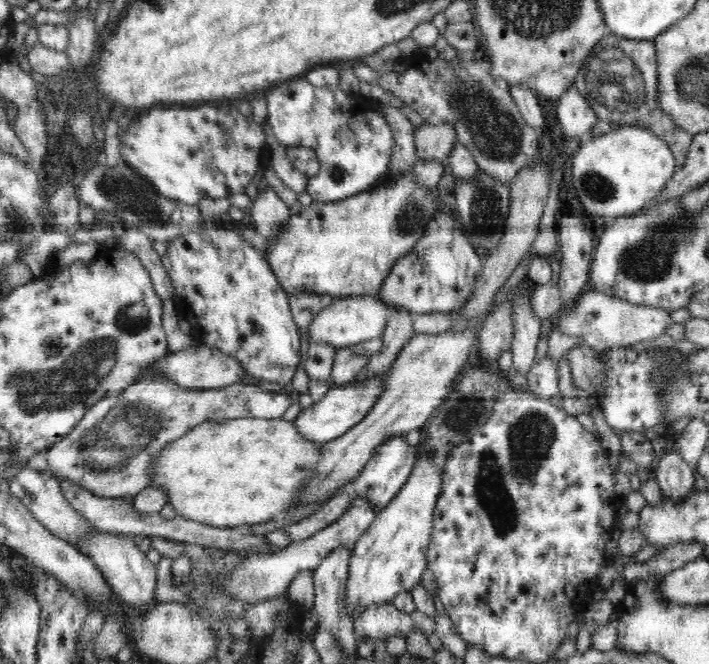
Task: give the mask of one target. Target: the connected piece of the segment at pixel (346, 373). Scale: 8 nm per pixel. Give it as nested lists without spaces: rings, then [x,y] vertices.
[[[349,346],[336,347],[330,385],[343,385],[356,379],[358,373],[368,364],[371,356],[352,353]]]

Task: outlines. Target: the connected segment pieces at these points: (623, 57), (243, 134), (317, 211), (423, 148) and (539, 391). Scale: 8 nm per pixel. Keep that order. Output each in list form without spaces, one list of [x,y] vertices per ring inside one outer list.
[[[607,33],[593,48],[593,52],[589,55],[575,79],[575,85],[579,92],[582,96],[589,99],[589,105],[600,120],[613,123],[614,125],[627,125],[635,122],[638,126],[649,129],[655,135],[658,135],[658,138],[665,139],[669,143],[669,147],[675,156],[676,170],[680,170],[684,166],[693,136],[676,125],[676,122],[674,122],[674,119],[670,119],[668,113],[664,113],[662,109],[657,108],[659,103],[659,81],[654,41],[632,41]]]
[[[203,104],[199,107],[149,108],[142,112],[136,123],[132,123],[120,138],[121,157],[134,167],[150,185],[164,197],[176,199],[186,205],[196,206],[203,198],[224,198],[244,193],[261,166],[260,153],[266,144],[265,132],[253,118],[244,117],[237,108],[214,107]]]
[[[399,174],[373,189],[338,202],[311,202],[285,222],[278,238],[267,242],[265,258],[282,288],[291,294],[331,294],[334,298],[378,294],[398,258],[413,249],[426,234],[426,226],[440,209],[436,192],[425,190],[416,177]]]
[[[447,122],[444,124],[414,126],[414,146],[418,160],[432,160],[441,163],[449,157],[451,148],[457,142],[454,127]]]
[[[542,351],[536,364],[527,372],[527,390],[538,398],[552,399],[560,402],[560,389],[558,388],[557,362]]]

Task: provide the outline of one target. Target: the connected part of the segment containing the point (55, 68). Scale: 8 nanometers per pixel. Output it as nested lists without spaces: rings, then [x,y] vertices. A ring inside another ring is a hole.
[[[40,43],[27,52],[27,58],[33,71],[53,80],[69,68],[69,60],[64,51],[56,51]]]

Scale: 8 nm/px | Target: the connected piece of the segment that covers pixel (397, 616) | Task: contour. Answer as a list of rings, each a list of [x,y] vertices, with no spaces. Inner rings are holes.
[[[391,602],[367,606],[363,611],[353,614],[356,641],[363,638],[386,640],[389,636],[401,634],[407,638],[412,629],[420,629],[433,640],[434,618],[414,611],[405,613],[398,610]]]

